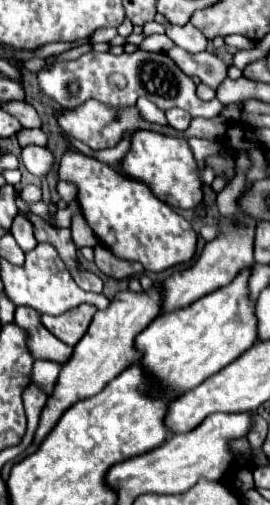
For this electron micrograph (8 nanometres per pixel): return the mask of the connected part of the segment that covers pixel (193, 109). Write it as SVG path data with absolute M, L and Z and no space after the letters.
M135 50L131 54L121 56L115 56L111 52L87 52L77 60L53 62L49 68L39 70L37 80L41 94L53 98L63 108L75 108L89 98L99 100L111 108L135 106L137 98L141 96L149 98L161 110L177 106L187 110L193 118L201 116L207 120L219 116L225 108L225 104L221 104L217 98L208 102L199 100L195 94L193 80L187 74L183 74L183 70L179 70L179 66L175 66L171 58L167 58L167 54L163 52Z

